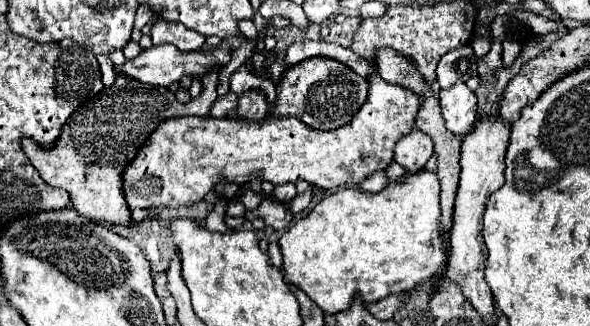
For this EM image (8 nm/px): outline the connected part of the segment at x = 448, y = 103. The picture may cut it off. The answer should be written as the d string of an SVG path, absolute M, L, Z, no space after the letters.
M457 82L441 90L439 104L447 130L457 136L465 136L473 128L477 120L477 96L467 88L467 84Z

